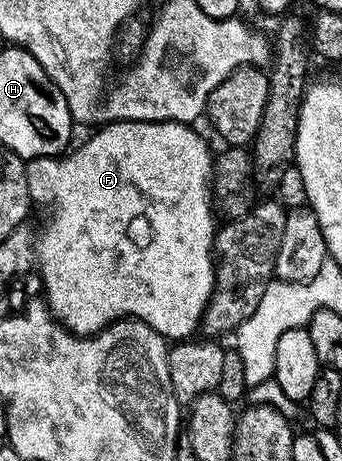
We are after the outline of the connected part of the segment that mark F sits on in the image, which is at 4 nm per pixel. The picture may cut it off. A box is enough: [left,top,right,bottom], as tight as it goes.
[25,120,216,340]

